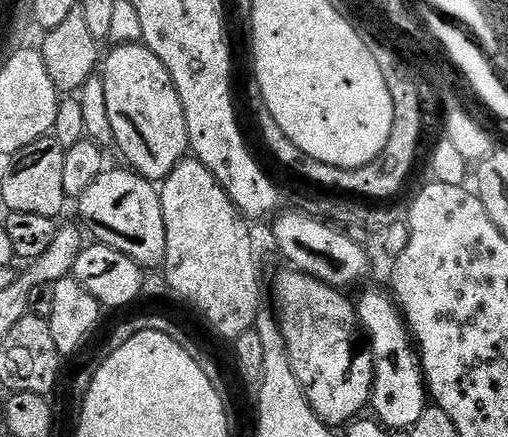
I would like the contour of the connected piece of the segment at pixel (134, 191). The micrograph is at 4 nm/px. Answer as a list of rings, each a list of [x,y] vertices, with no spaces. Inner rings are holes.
[[[105,170],[97,178],[97,182],[93,182],[93,186],[89,186],[89,190],[85,190],[85,194],[78,197],[77,204],[80,218],[87,223],[86,231],[91,231],[95,235],[92,237],[98,243],[113,246],[113,250],[121,250],[121,254],[133,258],[133,262],[137,262],[144,270],[158,269],[162,265],[165,258],[165,214],[161,206],[159,188],[152,181],[130,170]]]

